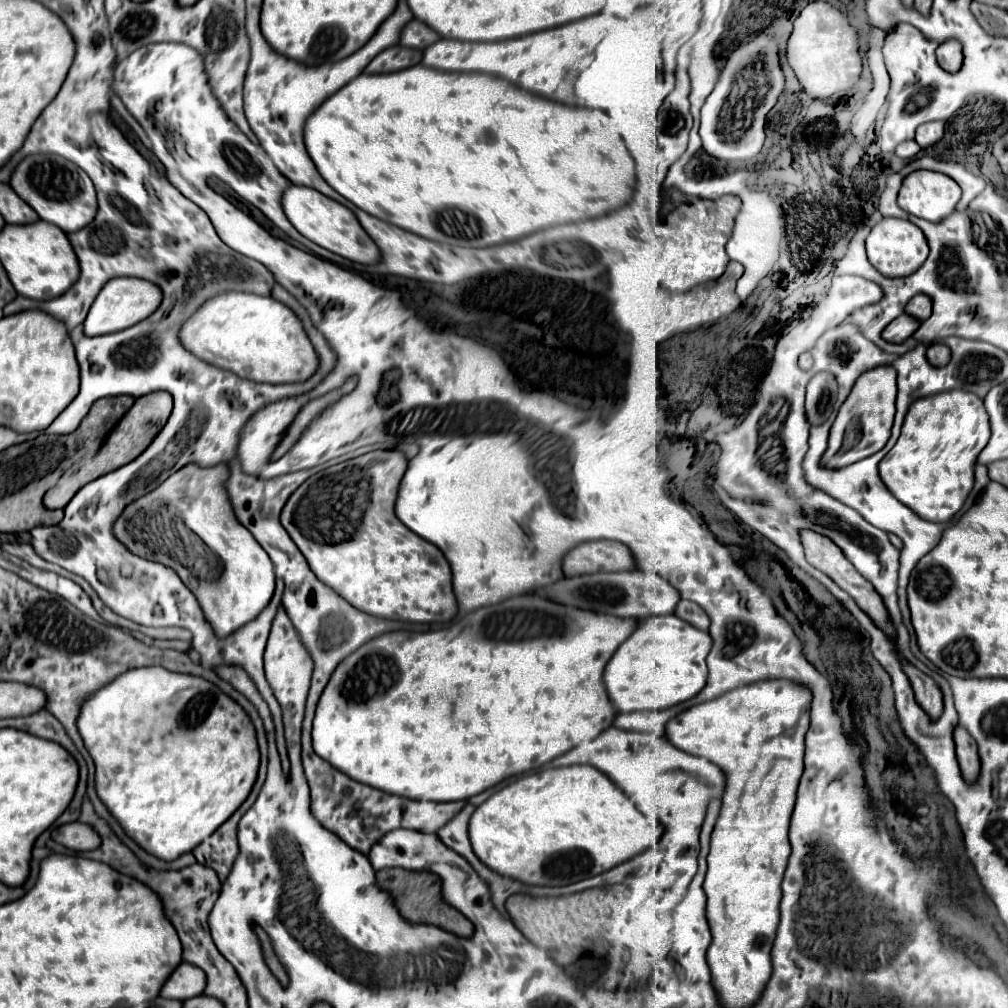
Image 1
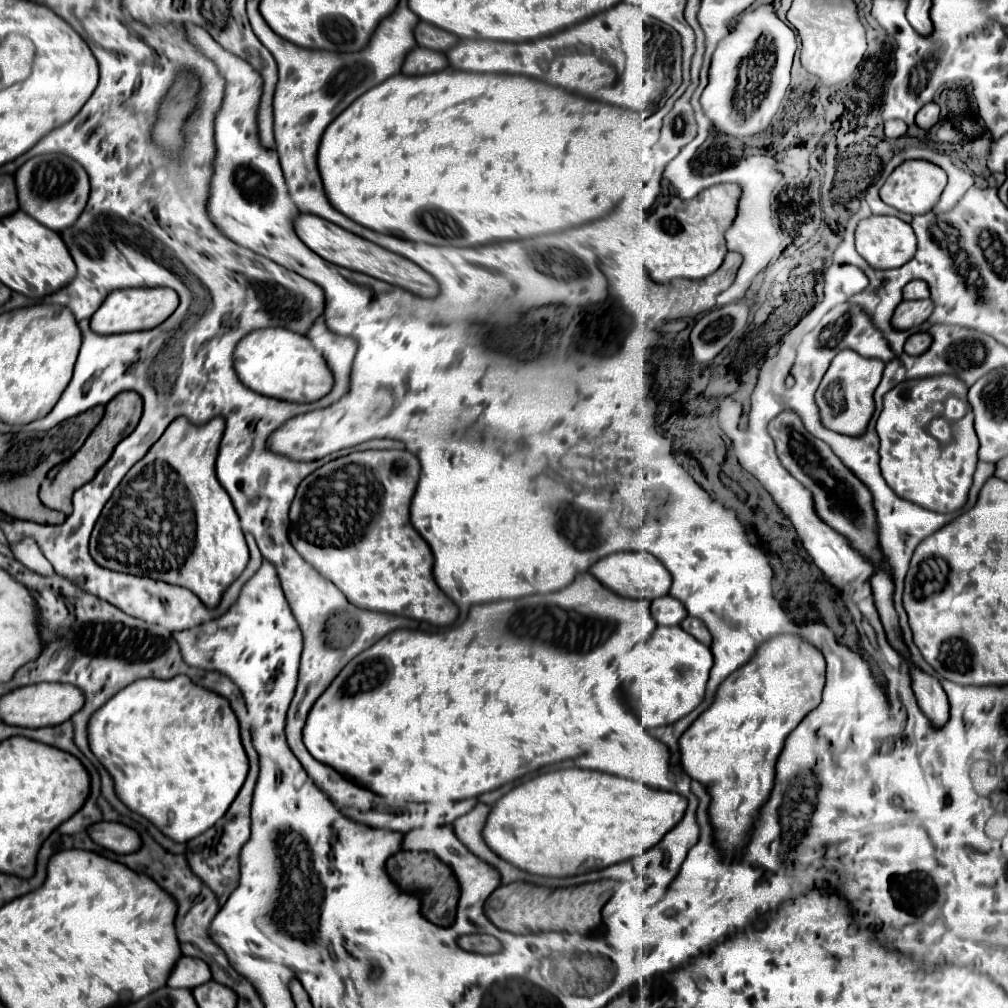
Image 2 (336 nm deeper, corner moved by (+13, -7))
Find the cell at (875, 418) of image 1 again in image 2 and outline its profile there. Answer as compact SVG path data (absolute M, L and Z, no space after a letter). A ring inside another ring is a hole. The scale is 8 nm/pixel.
M842 350L832 360L820 388L816 394L816 404L820 408L822 426L844 436L864 434L868 420L874 414L874 390L878 388L884 371L884 362L874 358L862 358L854 350ZM838 388L842 390L842 404L838 404Z

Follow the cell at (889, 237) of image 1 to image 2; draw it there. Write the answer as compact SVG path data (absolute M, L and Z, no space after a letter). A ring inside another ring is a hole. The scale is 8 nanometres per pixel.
M870 216L862 220L856 228L856 250L872 268L900 268L908 260L912 260L916 252L916 236L912 232L912 226L896 216Z

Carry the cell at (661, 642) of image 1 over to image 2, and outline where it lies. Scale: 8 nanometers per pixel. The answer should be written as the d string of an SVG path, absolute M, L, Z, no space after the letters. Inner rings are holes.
M658 626L648 642L634 648L634 668L620 672L620 692L646 728L674 724L704 698L710 668L712 654L708 646L686 634L680 626Z

